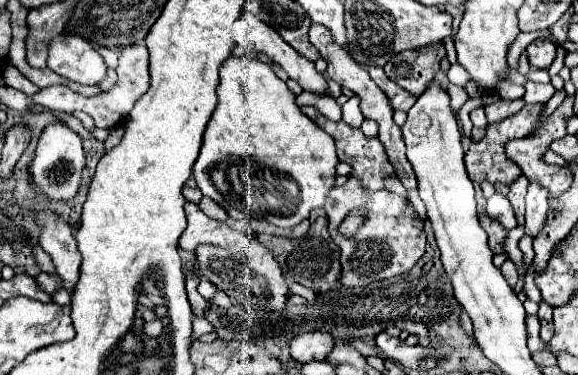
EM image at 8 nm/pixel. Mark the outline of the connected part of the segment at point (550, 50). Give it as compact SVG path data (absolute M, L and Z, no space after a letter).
M537 38L531 46L527 46L529 64L533 68L549 68L555 58L555 52L557 52L557 46L547 38Z

